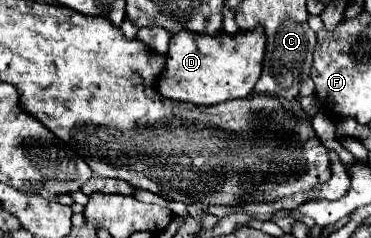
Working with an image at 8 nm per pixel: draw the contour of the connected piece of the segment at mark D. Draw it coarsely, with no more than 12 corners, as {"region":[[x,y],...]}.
{"region":[[263,31],[171,37],[159,93],[217,105],[249,97]]}

